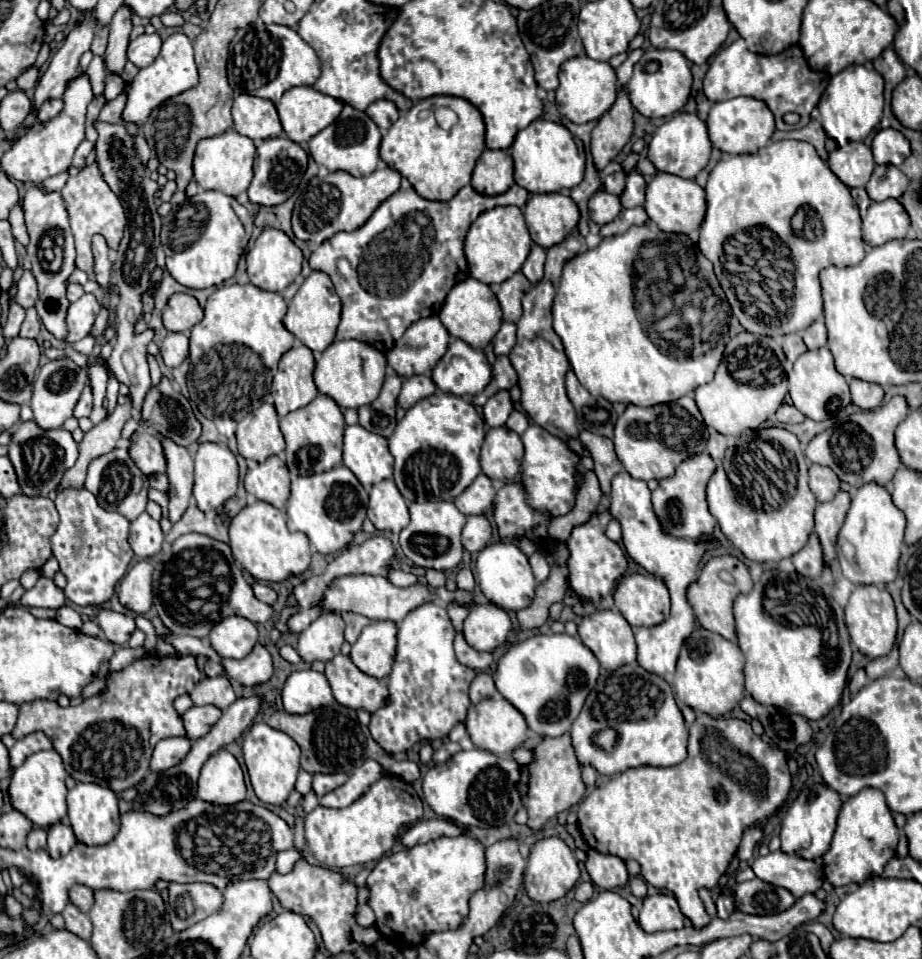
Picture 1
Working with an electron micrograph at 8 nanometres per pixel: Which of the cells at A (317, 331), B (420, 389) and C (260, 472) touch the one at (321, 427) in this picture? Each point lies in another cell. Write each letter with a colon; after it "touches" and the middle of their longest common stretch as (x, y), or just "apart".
A: apart
B: apart
C: touches (286, 466)

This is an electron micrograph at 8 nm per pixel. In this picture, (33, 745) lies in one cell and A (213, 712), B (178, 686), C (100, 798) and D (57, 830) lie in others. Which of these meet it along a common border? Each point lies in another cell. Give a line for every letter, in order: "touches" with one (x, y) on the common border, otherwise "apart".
A: apart
B: touches (40, 731)
C: apart
D: apart

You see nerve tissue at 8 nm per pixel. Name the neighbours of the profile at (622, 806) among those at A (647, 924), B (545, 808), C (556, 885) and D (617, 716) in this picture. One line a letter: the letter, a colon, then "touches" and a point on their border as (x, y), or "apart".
A: touches (678, 905)
B: touches (580, 800)
C: apart
D: touches (655, 765)

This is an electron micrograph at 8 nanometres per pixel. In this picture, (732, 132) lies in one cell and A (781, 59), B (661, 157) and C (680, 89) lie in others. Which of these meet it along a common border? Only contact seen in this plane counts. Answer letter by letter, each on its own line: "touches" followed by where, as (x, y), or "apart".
A: touches (756, 99)
B: touches (708, 135)
C: apart

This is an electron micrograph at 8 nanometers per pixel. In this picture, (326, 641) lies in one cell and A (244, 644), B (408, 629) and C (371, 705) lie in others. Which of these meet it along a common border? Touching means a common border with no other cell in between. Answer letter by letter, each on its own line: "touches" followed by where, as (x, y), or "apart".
A: apart
B: apart
C: touches (333, 657)

